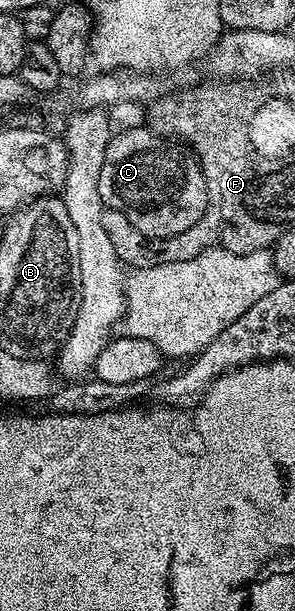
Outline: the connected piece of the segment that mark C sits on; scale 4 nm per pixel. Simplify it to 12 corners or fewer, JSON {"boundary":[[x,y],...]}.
{"boundary":[[140,125],[112,134],[101,201],[146,239],[207,208],[190,150]]}

